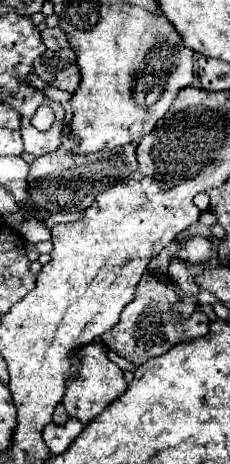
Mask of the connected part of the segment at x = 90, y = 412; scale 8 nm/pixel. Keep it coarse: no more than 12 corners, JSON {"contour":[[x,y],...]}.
{"contour":[[102,342],[82,354],[82,378],[62,404],[88,424],[124,394],[122,370]]}

